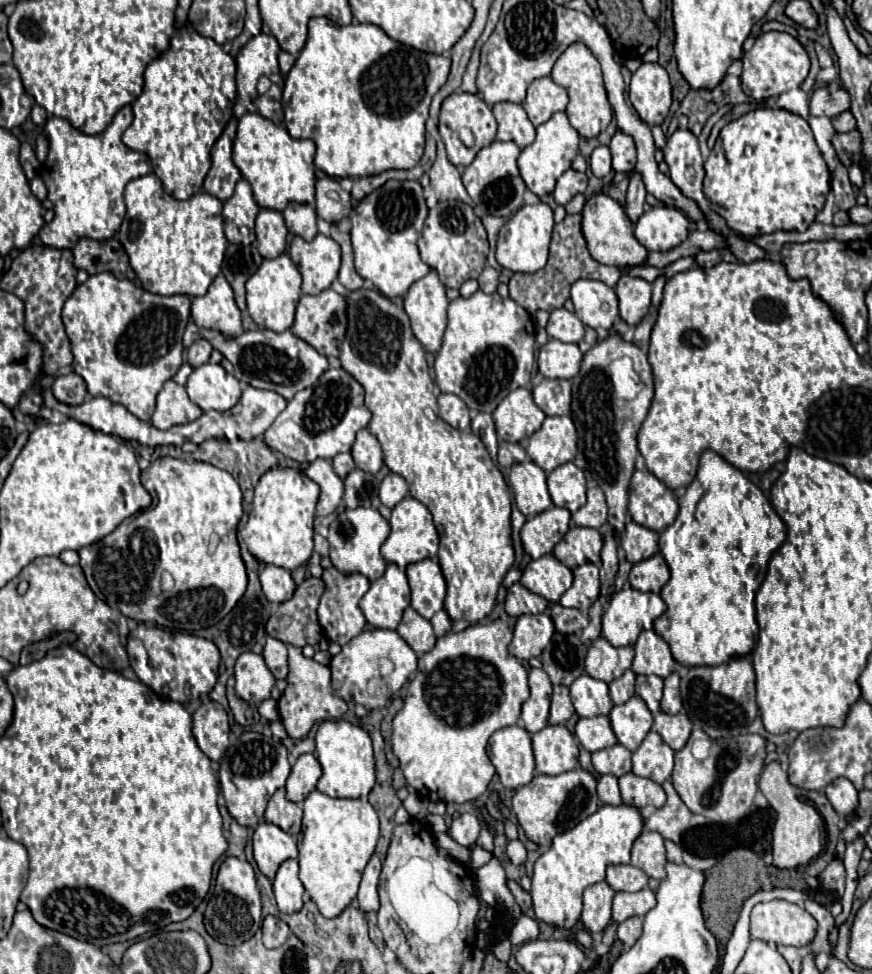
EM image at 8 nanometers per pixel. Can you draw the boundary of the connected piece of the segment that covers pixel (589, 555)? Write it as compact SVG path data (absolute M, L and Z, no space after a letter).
M571 526L569 532L563 536L563 540L553 548L553 554L567 568L575 568L585 562L599 564L601 546L603 546L603 536L599 530Z

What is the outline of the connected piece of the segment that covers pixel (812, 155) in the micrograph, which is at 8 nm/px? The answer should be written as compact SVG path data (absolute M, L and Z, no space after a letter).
M759 108L723 126L715 148L705 162L703 194L717 206L717 214L727 222L727 226L743 236L761 236L775 230L805 232L823 208L829 190L829 170L807 120L779 108Z

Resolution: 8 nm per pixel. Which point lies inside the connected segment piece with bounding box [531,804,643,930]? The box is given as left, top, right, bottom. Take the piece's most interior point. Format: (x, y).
(577, 858)

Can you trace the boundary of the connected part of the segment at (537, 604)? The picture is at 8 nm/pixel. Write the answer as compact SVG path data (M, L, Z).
M519 582L507 588L507 598L505 598L505 612L509 616L519 617L521 614L539 614L549 608L549 602L527 588L523 588Z

